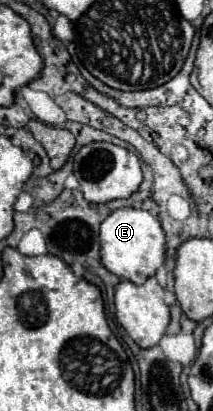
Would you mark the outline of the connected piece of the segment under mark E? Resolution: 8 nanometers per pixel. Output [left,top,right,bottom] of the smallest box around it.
[100,208,166,284]

